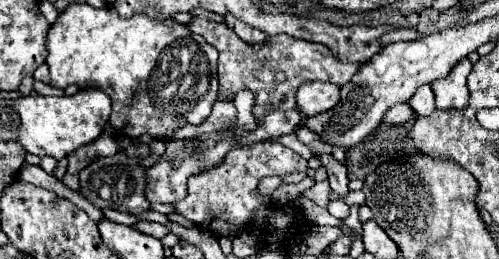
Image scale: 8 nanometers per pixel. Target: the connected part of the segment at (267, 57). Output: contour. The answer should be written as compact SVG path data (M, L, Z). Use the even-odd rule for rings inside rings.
M192 18L186 26L194 34L204 36L204 40L220 52L220 58L218 58L218 82L220 82L218 100L232 102L240 90L250 90L256 100L252 114L260 122L274 108L278 108L278 110L296 108L296 88L300 84L304 84L308 80L320 80L320 82L332 82L332 84L344 86L360 68L360 64L336 60L332 56L332 52L322 44L298 40L288 34L268 36L264 40L264 44L250 46L244 40L240 40L226 24L218 24L214 20Z

